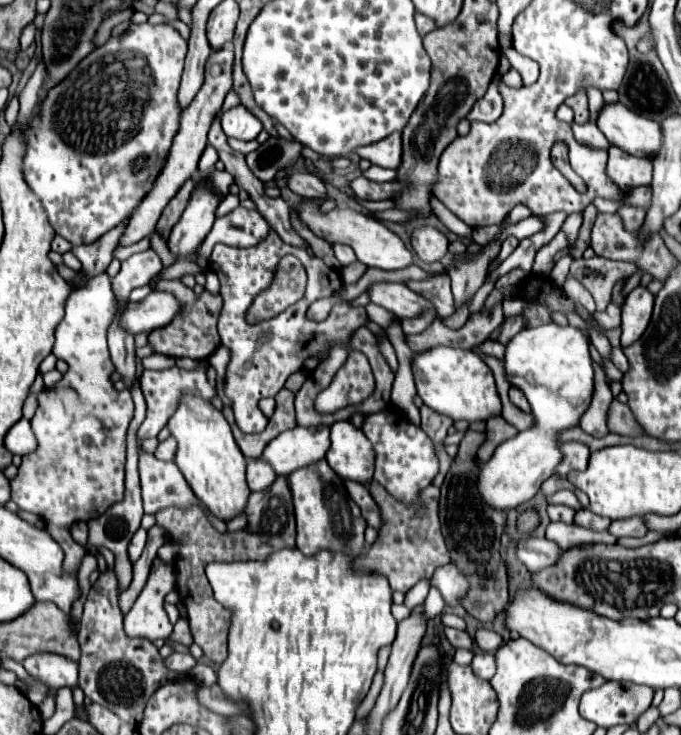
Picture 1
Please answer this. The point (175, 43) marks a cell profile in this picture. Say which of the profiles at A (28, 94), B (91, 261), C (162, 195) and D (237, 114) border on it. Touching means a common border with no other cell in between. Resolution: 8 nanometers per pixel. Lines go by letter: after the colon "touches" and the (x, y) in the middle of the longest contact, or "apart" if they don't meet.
A: touches (35, 111)
B: touches (100, 236)
C: touches (161, 167)
D: apart

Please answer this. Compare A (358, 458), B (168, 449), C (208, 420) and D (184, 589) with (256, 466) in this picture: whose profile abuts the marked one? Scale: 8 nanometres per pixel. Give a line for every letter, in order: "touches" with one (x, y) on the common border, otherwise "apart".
A: apart
B: apart
C: touches (245, 476)
D: touches (266, 488)

